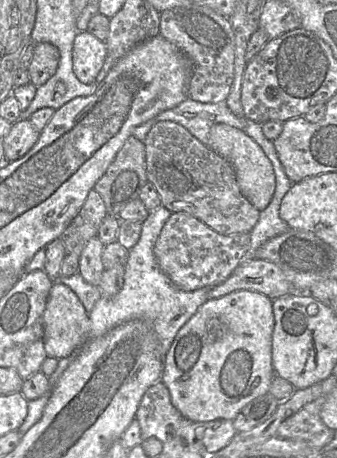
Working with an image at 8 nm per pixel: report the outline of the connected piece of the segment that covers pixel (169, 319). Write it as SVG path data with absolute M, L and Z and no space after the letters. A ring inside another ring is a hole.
M163 205L150 211L148 218L142 223L139 241L128 252L121 291L113 298L102 296L89 312L89 337L104 335L128 321L143 319L155 331L164 356L169 351L178 331L209 299L209 287L194 291L181 290L172 283L156 262L154 246L171 214Z

